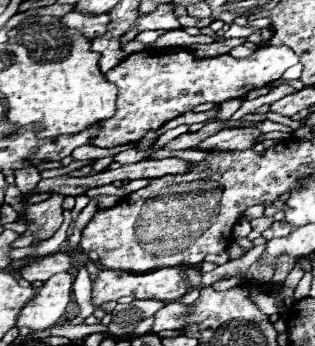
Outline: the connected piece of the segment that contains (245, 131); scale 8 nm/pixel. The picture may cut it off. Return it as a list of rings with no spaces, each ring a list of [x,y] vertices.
[[[240,127],[240,129],[222,129],[210,137],[206,137],[204,141],[200,141],[196,145],[198,151],[234,151],[234,149],[250,149],[256,141],[256,137],[260,135],[258,129],[254,127]]]

